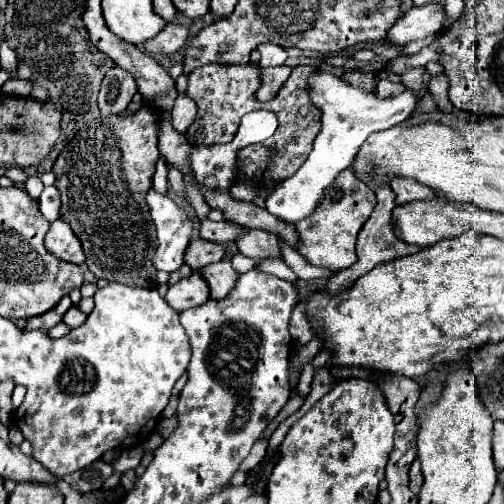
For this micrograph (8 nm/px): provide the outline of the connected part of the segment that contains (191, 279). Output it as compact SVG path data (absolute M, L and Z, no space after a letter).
M192 272L192 276L182 278L180 282L170 286L170 290L166 292L166 302L176 312L184 312L186 308L204 304L208 296L210 296L210 290L206 282L200 278L198 272Z

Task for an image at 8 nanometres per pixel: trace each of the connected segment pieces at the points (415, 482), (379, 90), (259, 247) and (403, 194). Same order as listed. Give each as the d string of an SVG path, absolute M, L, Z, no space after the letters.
M416 458L412 462L412 468L410 468L410 490L414 494L418 494L420 488L422 488L422 472L420 472L420 460Z
M380 80L380 82L376 84L376 96L378 96L378 98L390 98L390 96L398 96L400 92L404 92L404 84L402 84L402 82Z
M246 230L238 240L236 240L236 248L240 254L252 258L252 260L260 260L260 258L268 258L268 254L276 254L280 256L278 250L278 238L274 234L268 234L266 230Z
M392 178L390 188L396 194L396 206L434 198L434 194L432 194L432 190L428 190L428 186L420 186L418 182L410 182L408 178Z

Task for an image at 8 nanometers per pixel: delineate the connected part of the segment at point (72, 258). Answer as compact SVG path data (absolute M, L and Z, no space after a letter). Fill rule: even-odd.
M64 220L52 222L52 226L46 234L46 248L60 260L66 260L72 264L84 262L84 252L82 252L80 240L76 238L76 234L72 234L72 228Z

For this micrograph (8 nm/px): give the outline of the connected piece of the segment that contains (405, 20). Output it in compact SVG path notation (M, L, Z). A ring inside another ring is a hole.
M424 4L410 8L388 32L386 42L394 46L404 46L412 40L422 40L428 34L442 32L444 24L444 8L438 4Z

